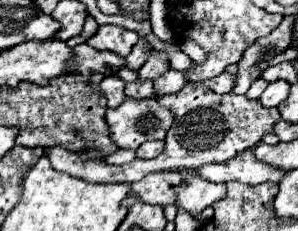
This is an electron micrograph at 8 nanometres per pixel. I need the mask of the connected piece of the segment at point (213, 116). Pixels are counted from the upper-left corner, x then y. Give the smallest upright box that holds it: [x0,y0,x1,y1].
[45,81,281,183]

